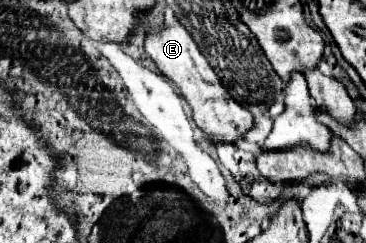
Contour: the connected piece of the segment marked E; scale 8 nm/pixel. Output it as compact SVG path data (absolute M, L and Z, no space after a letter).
M162 25L162 27L150 27L146 31L144 49L148 57L158 65L160 73L164 73L186 97L194 111L196 125L214 141L230 141L236 143L242 139L242 135L252 127L252 113L244 109L240 103L236 103L228 91L222 87L220 79L216 77L210 63L206 63L206 57L200 53L198 45L194 43L192 35L182 25Z

